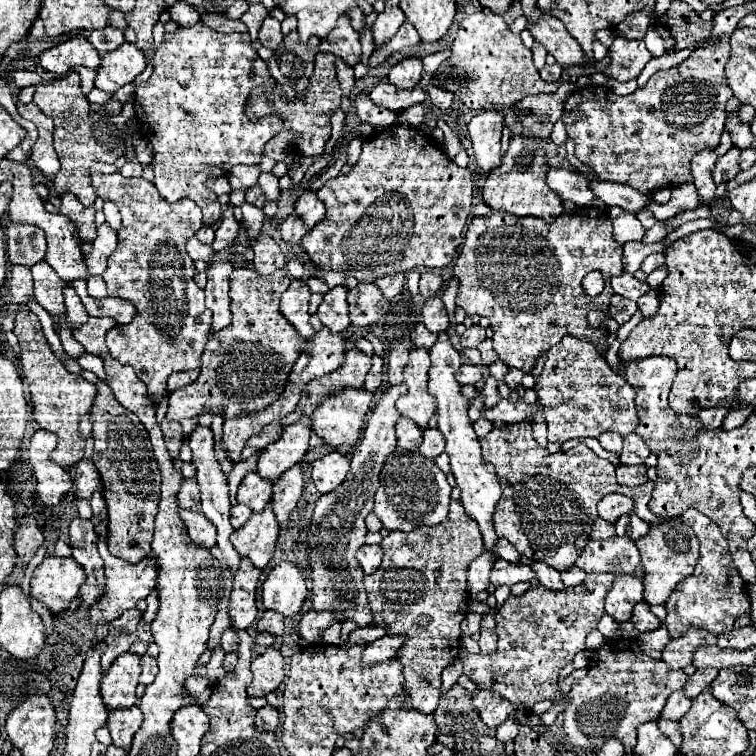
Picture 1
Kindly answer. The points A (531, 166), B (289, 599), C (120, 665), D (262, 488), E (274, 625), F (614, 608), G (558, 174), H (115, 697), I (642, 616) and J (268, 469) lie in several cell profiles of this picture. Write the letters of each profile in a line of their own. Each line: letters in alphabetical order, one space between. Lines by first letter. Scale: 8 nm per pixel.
A
B
C H
D
E
F
G
I
J

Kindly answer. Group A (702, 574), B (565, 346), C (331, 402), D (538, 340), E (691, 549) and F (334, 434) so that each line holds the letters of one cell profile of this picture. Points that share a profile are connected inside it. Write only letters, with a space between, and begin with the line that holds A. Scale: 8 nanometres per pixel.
A
B
C F
D
E

